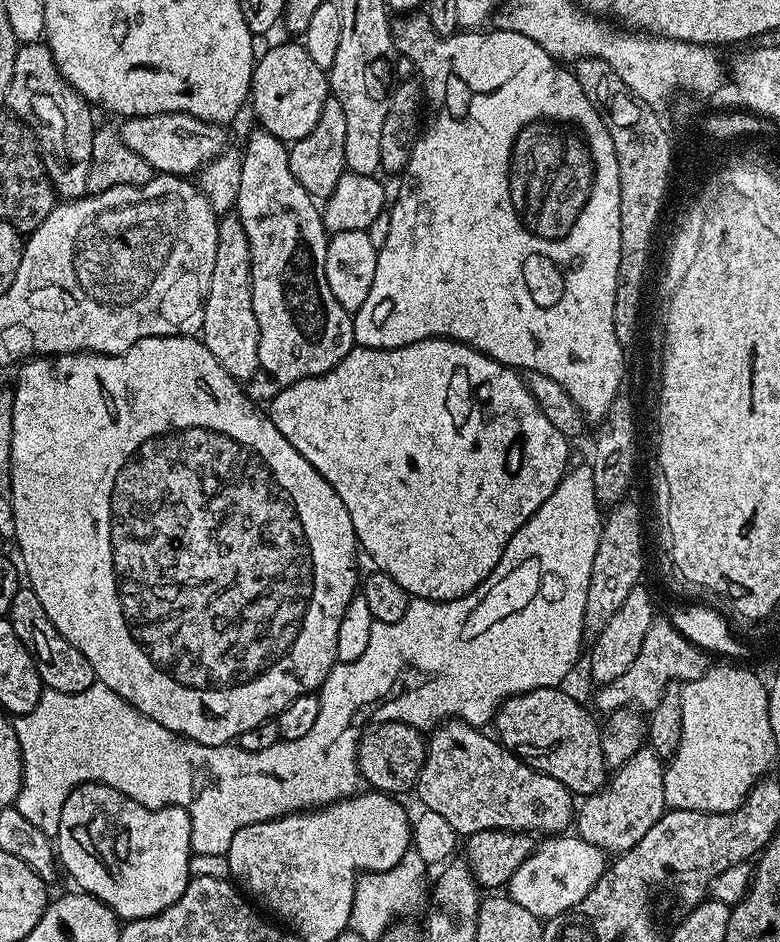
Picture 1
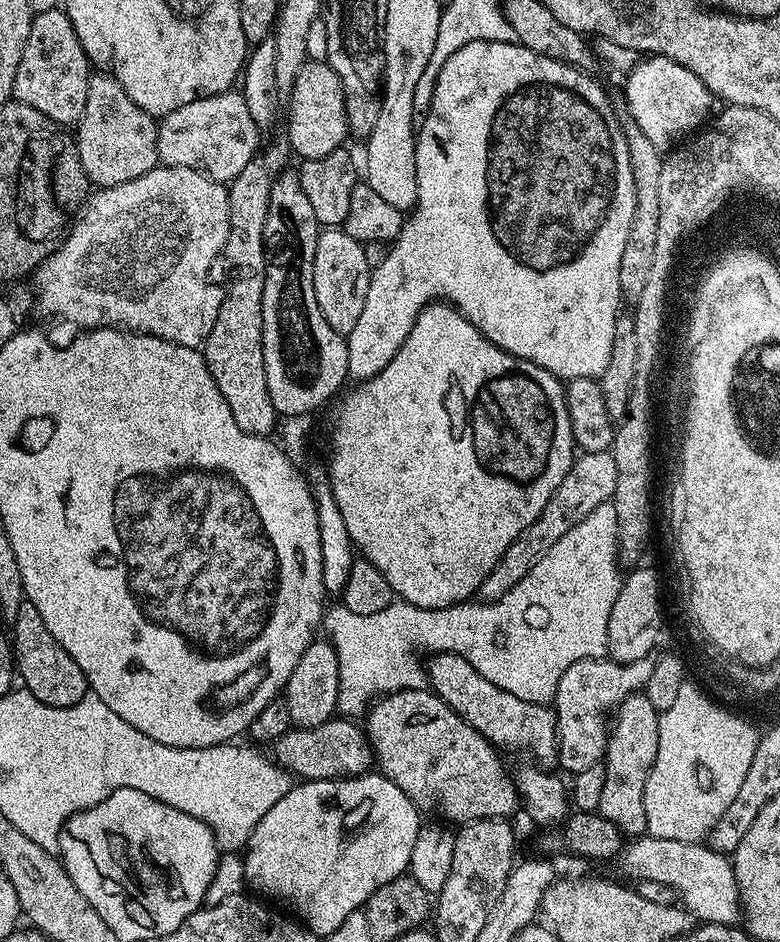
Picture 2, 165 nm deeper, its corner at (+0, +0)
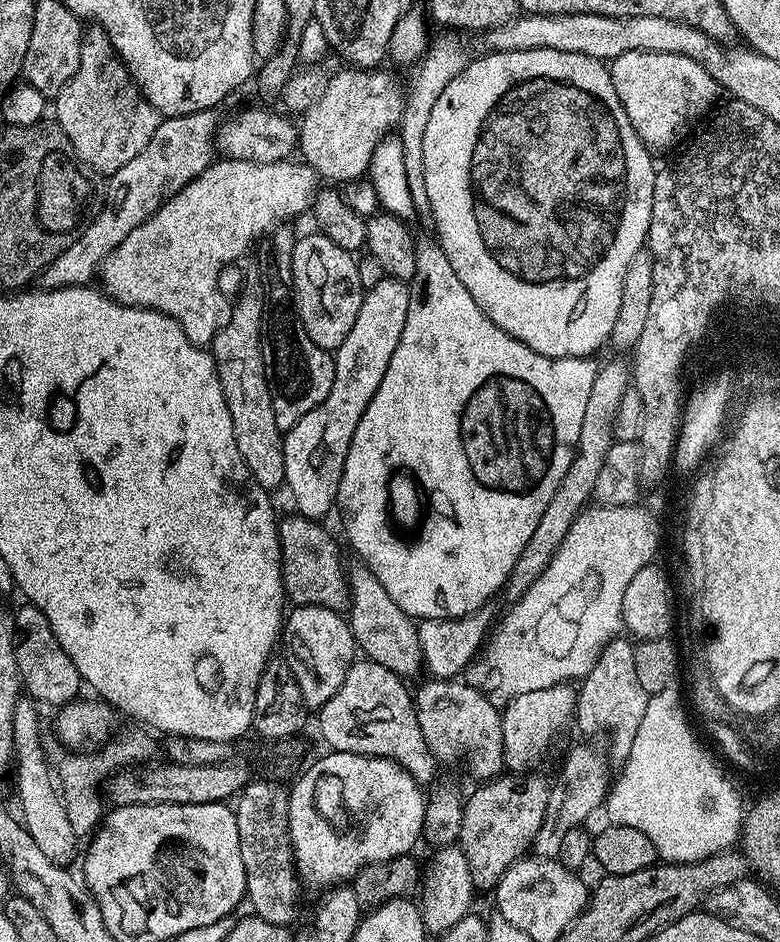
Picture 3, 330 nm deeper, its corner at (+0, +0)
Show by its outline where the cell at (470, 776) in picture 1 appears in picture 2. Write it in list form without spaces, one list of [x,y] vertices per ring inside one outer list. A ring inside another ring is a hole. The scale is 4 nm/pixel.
[[[411,688],[405,692],[387,693],[379,697],[379,699],[367,709],[366,717],[367,716],[368,724],[366,723],[366,735],[368,741],[372,744],[372,755],[378,768],[380,764],[379,771],[387,776],[388,779],[393,780],[406,794],[406,798],[410,798],[421,813],[427,814],[427,812],[433,812],[434,815],[441,816],[441,818],[436,817],[441,821],[450,822],[448,820],[453,820],[456,826],[463,826],[472,823],[474,820],[503,820],[505,818],[512,818],[512,815],[516,812],[516,808],[518,812],[518,809],[521,807],[521,799],[517,792],[516,782],[510,775],[510,772],[508,776],[507,770],[504,769],[503,762],[500,761],[498,756],[500,754],[497,752],[497,749],[489,744],[486,737],[482,734],[478,734],[478,730],[474,730],[474,726],[470,726],[457,712],[450,710],[450,706],[446,706],[446,702],[442,702],[442,698],[437,696],[435,692],[425,690],[424,688]]]

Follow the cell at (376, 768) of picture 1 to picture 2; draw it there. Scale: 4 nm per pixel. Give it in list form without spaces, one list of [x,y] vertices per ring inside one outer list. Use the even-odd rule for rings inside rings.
[[[333,718],[317,728],[292,728],[271,745],[270,752],[277,764],[301,781],[363,776],[374,764],[365,729],[348,718]]]

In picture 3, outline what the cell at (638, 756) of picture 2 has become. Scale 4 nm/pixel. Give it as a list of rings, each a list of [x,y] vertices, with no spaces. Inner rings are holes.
[[[614,638],[600,652],[588,673],[579,681],[574,713],[574,724],[588,736],[602,731],[603,728],[612,728],[612,737],[606,743],[606,752],[616,762],[623,762],[630,754],[634,734],[638,732],[638,722],[642,722],[642,714],[646,714],[650,695],[642,690],[638,682],[638,670],[634,667],[636,650],[633,641],[628,640]]]

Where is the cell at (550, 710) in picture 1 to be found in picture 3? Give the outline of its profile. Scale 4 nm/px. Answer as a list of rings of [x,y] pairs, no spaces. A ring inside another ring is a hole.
[[[363,562],[347,565],[346,587],[348,590],[349,605],[346,609],[346,619],[356,639],[357,649],[367,659],[378,662],[395,672],[401,678],[409,678],[416,671],[421,671],[420,634],[413,617],[406,615],[386,594],[382,582],[374,575]]]

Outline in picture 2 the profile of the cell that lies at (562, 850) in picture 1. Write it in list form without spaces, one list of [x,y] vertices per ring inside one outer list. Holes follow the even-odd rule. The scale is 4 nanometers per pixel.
[[[645,834],[625,843],[618,863],[621,870],[632,878],[631,881],[654,879],[655,882],[666,883],[672,887],[683,907],[693,917],[712,922],[717,918],[727,917],[724,915],[732,907],[737,907],[736,879],[732,873],[732,865],[727,859],[718,858],[716,851],[709,848],[707,843],[654,838]]]

